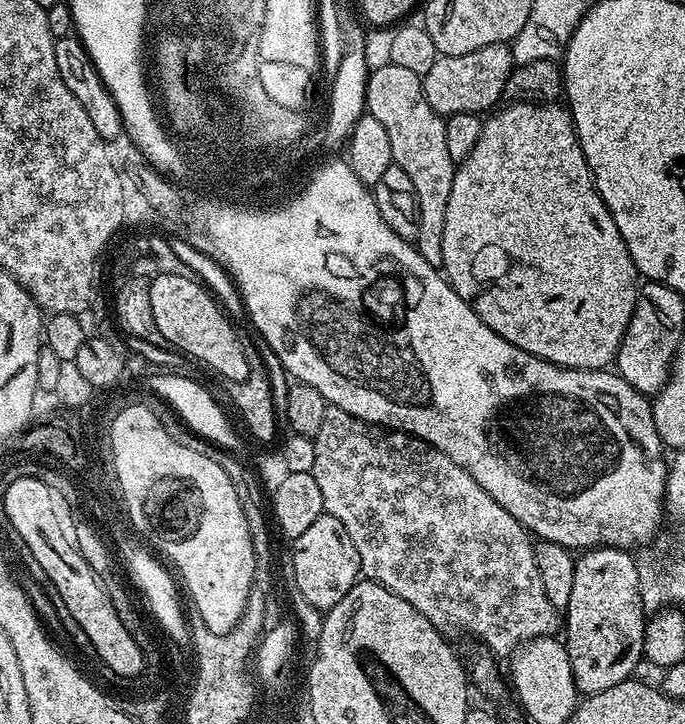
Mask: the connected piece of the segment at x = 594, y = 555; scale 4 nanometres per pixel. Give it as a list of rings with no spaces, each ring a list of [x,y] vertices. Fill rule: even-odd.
[[[622,548],[587,549],[576,561],[570,602],[562,616],[562,643],[570,654],[570,670],[574,670],[577,693],[610,690],[610,686],[618,686],[618,682],[629,679],[635,673],[632,671],[644,660],[645,623],[646,609],[640,593],[640,565],[637,557]]]

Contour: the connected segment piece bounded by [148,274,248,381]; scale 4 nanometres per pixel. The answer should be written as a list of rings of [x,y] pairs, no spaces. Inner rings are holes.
[[[162,274],[150,280],[150,306],[154,310],[154,323],[162,338],[177,353],[193,356],[208,368],[213,368],[225,381],[245,380],[248,363],[242,340],[236,337],[233,321],[216,302],[216,297],[193,277]]]

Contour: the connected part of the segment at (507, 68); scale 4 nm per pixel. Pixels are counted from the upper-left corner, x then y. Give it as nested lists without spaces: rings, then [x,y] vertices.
[[[508,44],[482,46],[482,50],[470,50],[470,54],[437,55],[434,66],[422,76],[426,102],[445,118],[465,112],[487,113],[501,103],[506,78],[510,78],[513,67],[512,49]]]

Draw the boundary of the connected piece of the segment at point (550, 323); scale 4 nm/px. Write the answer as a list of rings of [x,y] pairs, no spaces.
[[[508,102],[483,121],[477,144],[458,164],[454,174],[454,186],[450,186],[450,203],[446,205],[446,226],[442,230],[442,258],[444,259],[442,271],[448,277],[452,289],[475,310],[478,318],[486,322],[486,326],[490,326],[490,330],[506,338],[506,342],[526,350],[526,354],[542,358],[560,368],[577,368],[591,372],[607,369],[615,361],[622,338],[626,334],[626,326],[630,326],[630,318],[634,314],[638,273],[630,258],[630,250],[626,250],[626,242],[622,242],[618,226],[606,202],[602,202],[596,183],[592,181],[592,171],[586,162],[586,154],[582,150],[576,128],[572,124],[572,114],[567,107],[556,102],[550,104]]]

